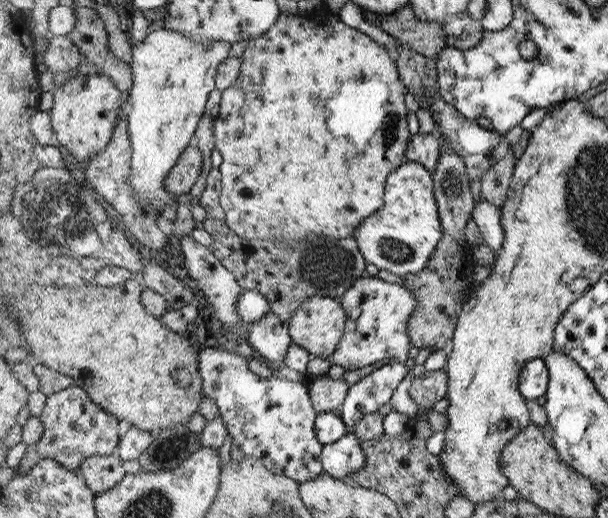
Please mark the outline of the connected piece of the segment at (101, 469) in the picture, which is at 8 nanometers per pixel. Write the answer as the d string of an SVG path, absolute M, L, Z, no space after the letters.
M118 453L91 456L80 467L80 471L92 490L101 494L119 486L127 478L123 462Z

